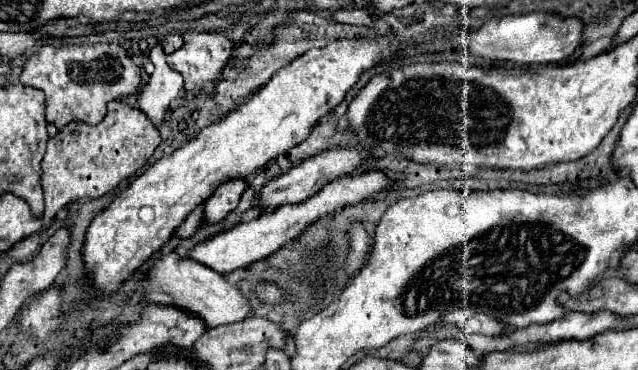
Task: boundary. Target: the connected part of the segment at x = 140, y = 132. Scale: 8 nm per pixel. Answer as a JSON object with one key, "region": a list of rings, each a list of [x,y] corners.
{"region":[[[110,102],[104,120],[96,126],[86,122],[70,122],[54,138],[48,140],[48,150],[42,160],[40,184],[44,190],[46,210],[44,228],[48,228],[60,208],[76,198],[100,198],[118,186],[122,178],[130,178],[152,156],[160,144],[158,128],[138,108],[124,102]]]}

